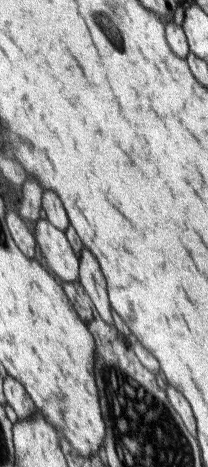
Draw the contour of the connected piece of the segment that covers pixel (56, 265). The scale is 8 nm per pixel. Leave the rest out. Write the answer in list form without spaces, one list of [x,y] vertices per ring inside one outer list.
[[[38,219],[34,223],[32,239],[34,239],[34,245],[38,247],[40,255],[46,261],[44,269],[50,271],[52,275],[56,275],[56,279],[60,279],[62,283],[76,285],[80,261],[74,255],[74,251],[70,249],[66,235],[62,231],[54,229],[48,221]]]

